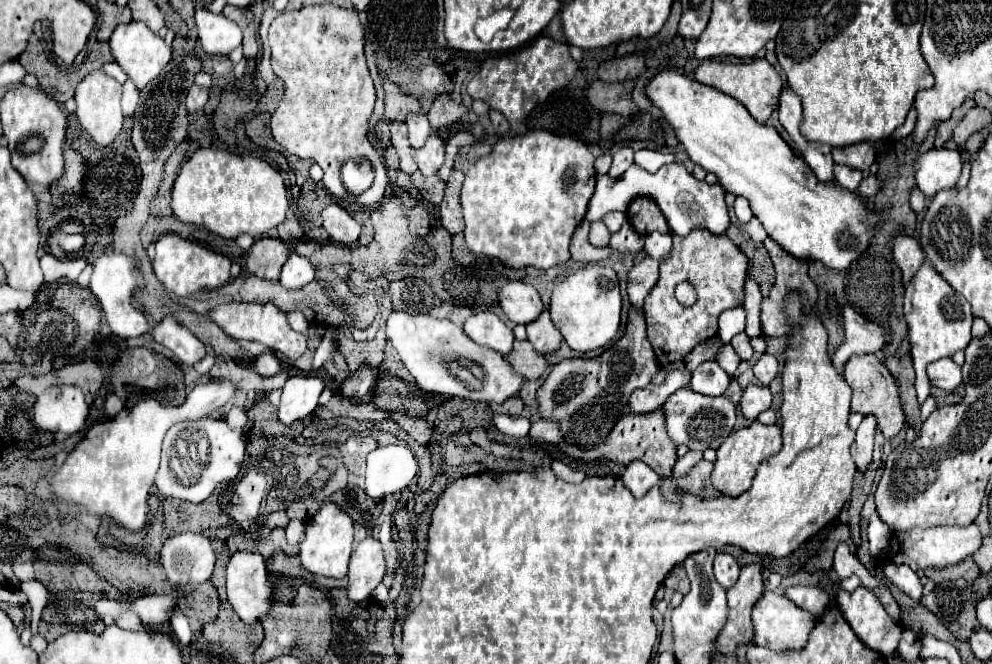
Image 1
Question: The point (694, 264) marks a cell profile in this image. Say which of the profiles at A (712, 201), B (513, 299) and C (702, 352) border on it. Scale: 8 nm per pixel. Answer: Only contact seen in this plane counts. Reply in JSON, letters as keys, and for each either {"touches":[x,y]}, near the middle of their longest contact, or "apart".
{"A":{"touches":[695,229]},"B":"apart","C":{"touches":[697,344]}}

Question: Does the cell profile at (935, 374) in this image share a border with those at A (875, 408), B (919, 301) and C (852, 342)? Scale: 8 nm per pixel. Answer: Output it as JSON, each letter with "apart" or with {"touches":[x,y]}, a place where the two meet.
{"A":"apart","B":{"touches":[932,363]},"C":"apart"}

